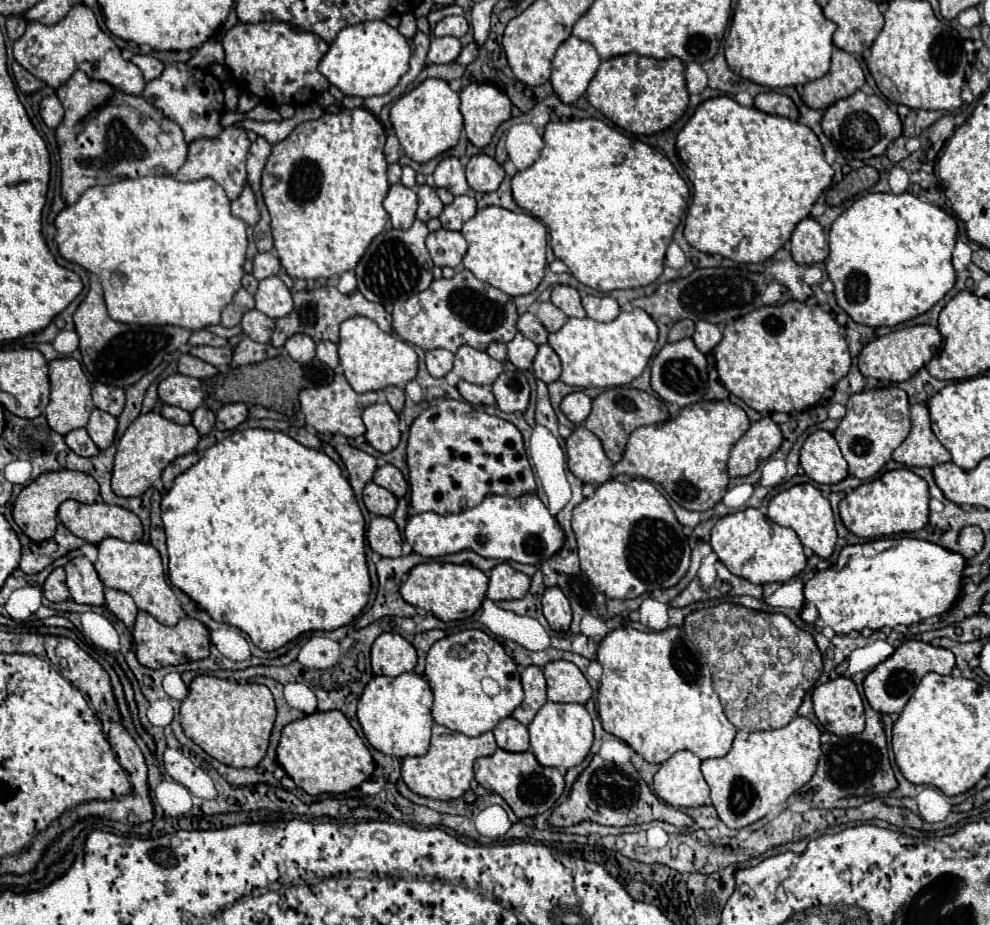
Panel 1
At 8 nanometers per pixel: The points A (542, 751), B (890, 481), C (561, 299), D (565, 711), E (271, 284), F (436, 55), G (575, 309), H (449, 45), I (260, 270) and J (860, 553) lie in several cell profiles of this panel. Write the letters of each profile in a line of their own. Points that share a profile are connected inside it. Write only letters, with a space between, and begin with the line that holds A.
A D
B
C G
E
F H
I
J

